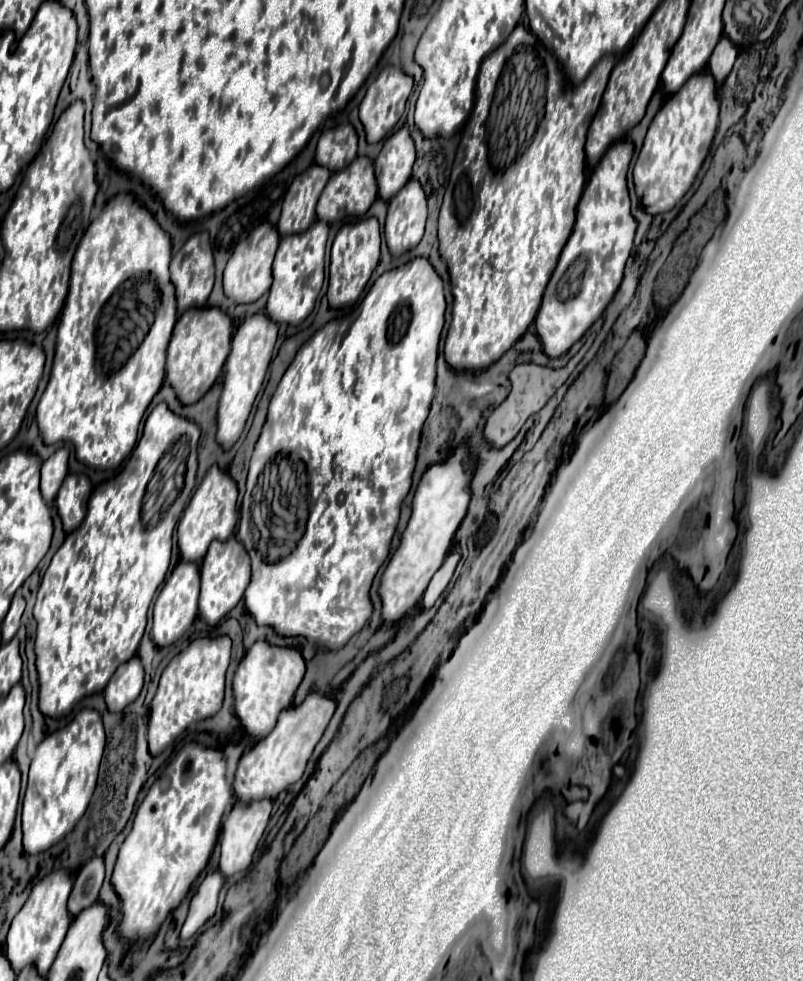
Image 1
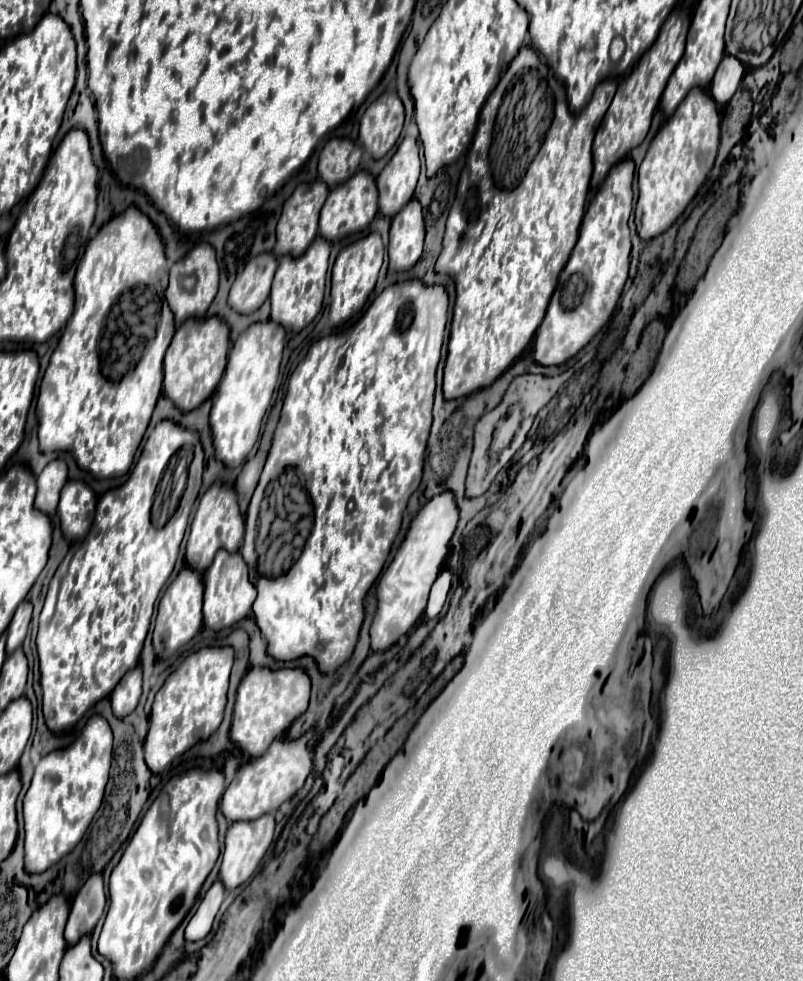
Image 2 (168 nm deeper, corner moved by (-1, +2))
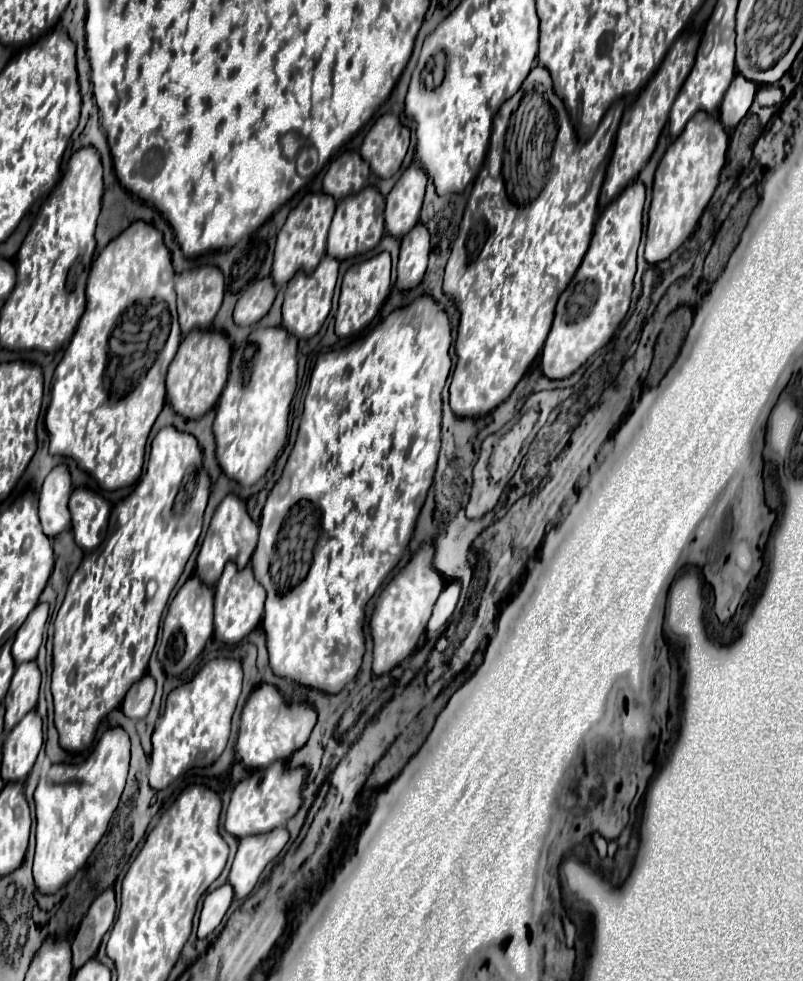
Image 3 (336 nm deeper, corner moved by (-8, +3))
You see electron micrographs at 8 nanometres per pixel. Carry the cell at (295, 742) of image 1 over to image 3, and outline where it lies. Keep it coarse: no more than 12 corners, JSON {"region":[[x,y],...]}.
{"region":[[254,770],[232,792],[226,832],[266,834],[298,812],[306,770]]}

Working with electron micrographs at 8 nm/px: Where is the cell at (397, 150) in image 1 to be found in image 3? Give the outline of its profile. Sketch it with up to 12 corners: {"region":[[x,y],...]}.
{"region":[[412,164],[386,198],[386,232],[406,236],[420,218],[426,174]]}

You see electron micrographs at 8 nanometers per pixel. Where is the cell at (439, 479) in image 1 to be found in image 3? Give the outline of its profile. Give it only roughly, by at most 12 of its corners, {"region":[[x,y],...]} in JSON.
{"region":[[424,544],[380,592],[372,672],[416,648],[444,590]]}

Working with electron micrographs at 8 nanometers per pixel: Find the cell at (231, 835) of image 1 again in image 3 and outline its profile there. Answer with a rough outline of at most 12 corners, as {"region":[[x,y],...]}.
{"region":[[286,828],[240,840],[228,876],[248,898],[266,864],[288,842]]}

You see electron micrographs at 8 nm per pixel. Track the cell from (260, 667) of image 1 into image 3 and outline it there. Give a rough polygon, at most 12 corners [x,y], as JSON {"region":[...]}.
{"region":[[260,684],[242,710],[236,756],[248,770],[300,750],[316,724]]}

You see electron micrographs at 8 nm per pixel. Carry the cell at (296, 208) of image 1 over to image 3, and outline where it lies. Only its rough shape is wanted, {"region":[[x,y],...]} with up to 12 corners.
{"region":[[306,194],[278,232],[272,280],[326,256],[334,198]]}

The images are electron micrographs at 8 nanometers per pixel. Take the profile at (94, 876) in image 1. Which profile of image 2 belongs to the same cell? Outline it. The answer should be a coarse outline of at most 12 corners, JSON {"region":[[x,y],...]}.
{"region":[[101,873],[91,875],[71,903],[69,945],[91,933],[105,907]]}

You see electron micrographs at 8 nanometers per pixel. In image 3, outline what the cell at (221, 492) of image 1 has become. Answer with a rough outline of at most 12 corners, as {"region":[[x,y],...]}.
{"region":[[228,494],[196,562],[212,588],[226,562],[242,570],[258,544],[246,504]]}

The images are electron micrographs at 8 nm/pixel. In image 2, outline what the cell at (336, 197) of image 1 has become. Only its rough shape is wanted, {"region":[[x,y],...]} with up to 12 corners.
{"region":[[361,169],[329,191],[319,235],[343,239],[377,215],[375,177]]}

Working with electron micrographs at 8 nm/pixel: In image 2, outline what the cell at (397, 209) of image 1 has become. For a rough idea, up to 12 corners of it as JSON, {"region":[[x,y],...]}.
{"region":[[413,197],[393,219],[389,267],[411,269],[423,253],[425,221]]}

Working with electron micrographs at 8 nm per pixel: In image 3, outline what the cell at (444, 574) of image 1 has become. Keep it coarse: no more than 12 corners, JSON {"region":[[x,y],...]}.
{"region":[[458,582],[446,584],[428,622],[432,636],[450,618],[460,596]]}

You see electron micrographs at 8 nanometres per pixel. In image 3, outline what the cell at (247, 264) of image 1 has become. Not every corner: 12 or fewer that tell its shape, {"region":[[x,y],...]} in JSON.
{"region":[[270,278],[246,288],[234,308],[236,326],[252,326],[270,310]]}

